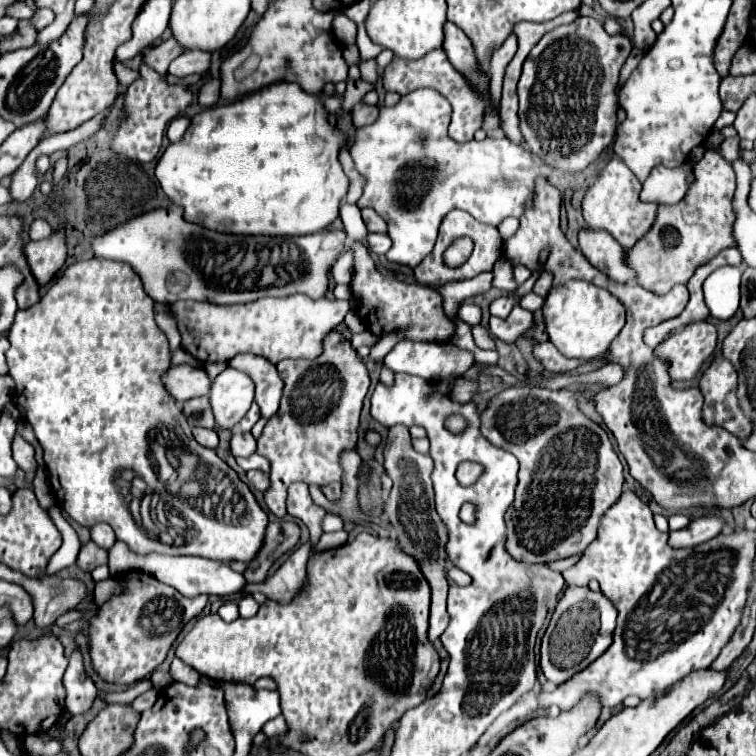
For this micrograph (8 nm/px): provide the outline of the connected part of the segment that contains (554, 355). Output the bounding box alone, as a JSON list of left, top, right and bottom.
[533,343,583,373]

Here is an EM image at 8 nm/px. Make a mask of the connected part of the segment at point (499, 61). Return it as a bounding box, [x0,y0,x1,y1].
[489,35,517,105]

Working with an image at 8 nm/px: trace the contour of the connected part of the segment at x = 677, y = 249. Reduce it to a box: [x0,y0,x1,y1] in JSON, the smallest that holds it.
[627,149,737,295]

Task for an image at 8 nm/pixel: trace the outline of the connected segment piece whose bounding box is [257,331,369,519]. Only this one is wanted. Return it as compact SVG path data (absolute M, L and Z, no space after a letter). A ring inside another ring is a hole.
M337 331L325 335L323 353L317 359L283 359L277 363L277 371L285 383L281 407L277 415L267 421L263 435L257 439L257 453L267 457L271 463L271 489L265 493L265 505L277 519L283 519L287 515L285 499L291 483L305 481L319 487L325 487L329 483L341 483L341 453L351 451L357 445L357 427L363 399L369 389L369 373L351 343Z

